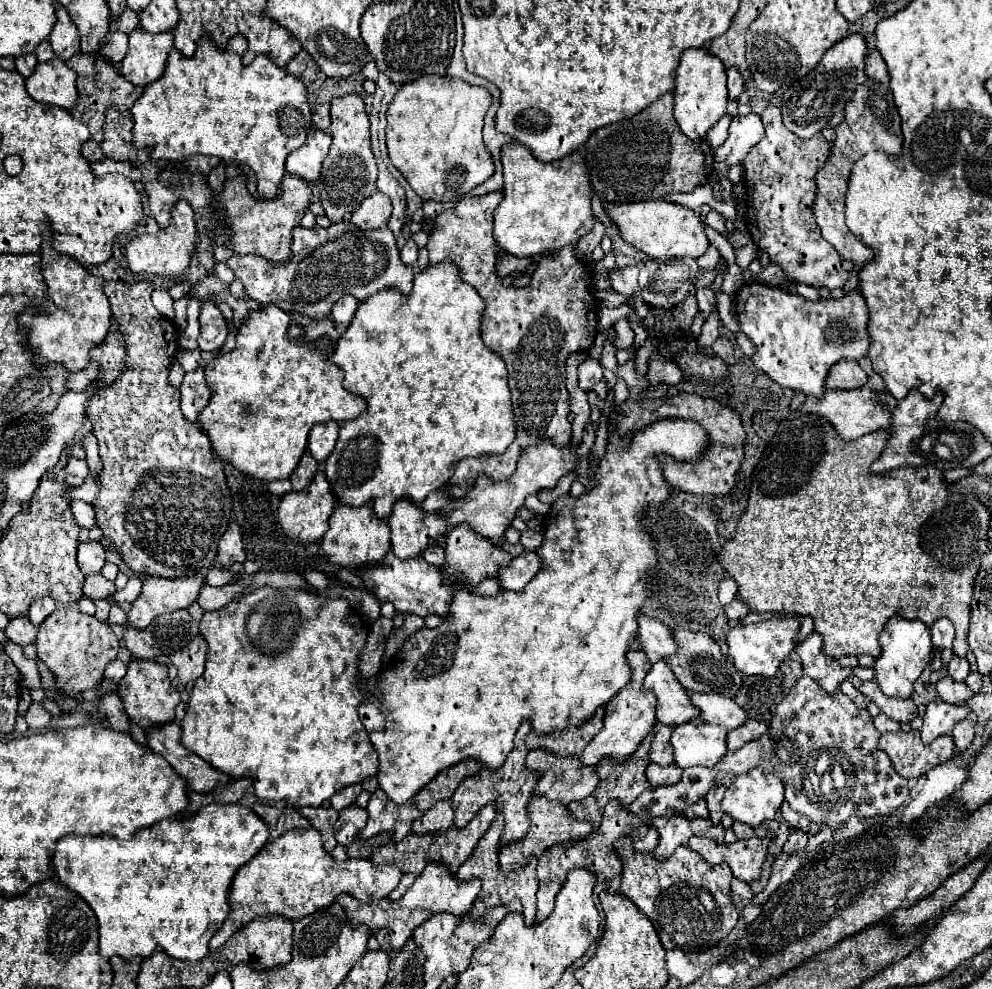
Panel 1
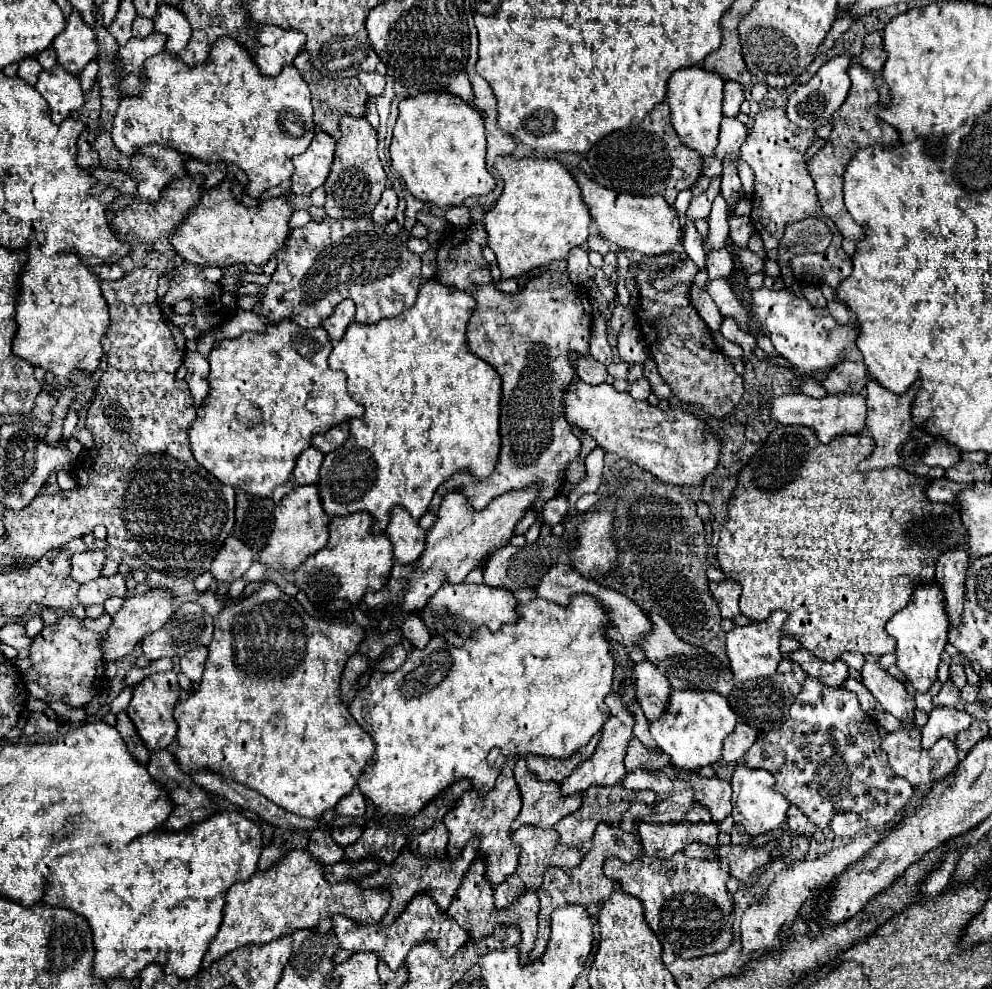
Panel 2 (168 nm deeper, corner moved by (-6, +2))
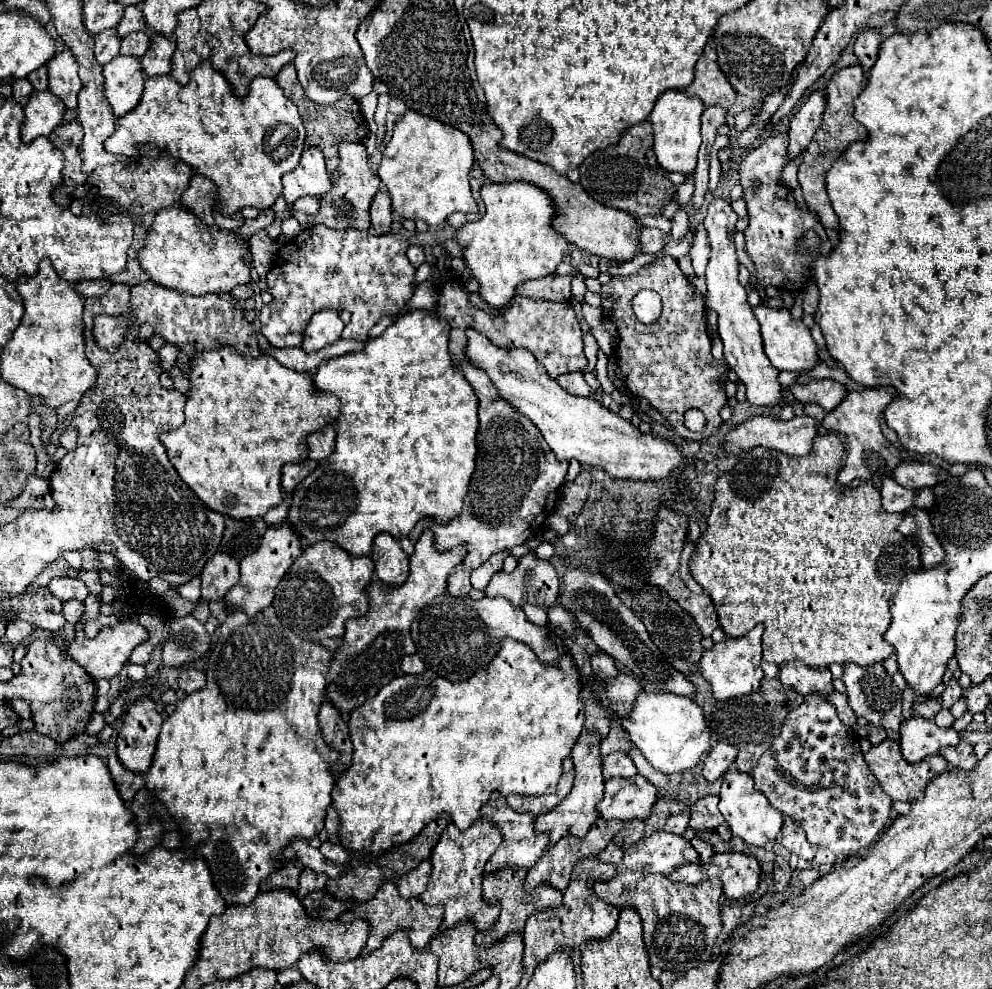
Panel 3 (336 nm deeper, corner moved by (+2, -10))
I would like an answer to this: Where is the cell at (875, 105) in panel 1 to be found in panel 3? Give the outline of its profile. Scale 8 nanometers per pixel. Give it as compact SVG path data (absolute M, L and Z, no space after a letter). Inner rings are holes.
M860 64L856 66L848 66L842 68L840 72L836 72L830 80L830 84L826 86L826 110L822 116L822 124L818 128L818 132L814 134L812 142L808 144L808 148L802 152L802 164L798 168L798 182L804 194L804 200L808 204L810 212L816 212L822 226L824 228L838 228L838 216L832 210L832 204L826 196L826 186L824 186L824 176L828 172L828 168L832 166L832 162L846 150L848 144L856 142L856 140L866 140L868 132L856 132L856 120L854 120L854 100L856 96L862 92L862 88L866 86L866 76Z

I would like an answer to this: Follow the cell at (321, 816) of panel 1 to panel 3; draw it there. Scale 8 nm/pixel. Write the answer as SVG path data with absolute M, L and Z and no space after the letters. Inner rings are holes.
M304 868L304 872L300 874L300 888L298 888L298 900L304 900L306 894L314 892L314 890L324 890L326 886L326 876L324 874L316 874L310 872L308 868Z

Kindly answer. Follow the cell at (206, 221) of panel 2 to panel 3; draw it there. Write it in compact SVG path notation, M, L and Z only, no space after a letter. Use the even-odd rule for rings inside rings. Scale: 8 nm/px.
M176 204L156 212L146 244L138 250L138 262L154 284L182 294L204 296L230 292L238 284L250 284L250 268L244 262L246 252L246 240L238 240L230 230L206 226L192 212Z

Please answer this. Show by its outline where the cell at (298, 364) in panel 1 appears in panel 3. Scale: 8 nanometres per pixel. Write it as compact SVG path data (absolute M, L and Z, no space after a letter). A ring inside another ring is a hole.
M232 346L196 354L186 372L190 390L186 394L186 420L180 428L160 434L168 458L184 484L214 512L236 520L262 518L270 508L282 504L280 470L288 462L302 462L308 456L308 434L338 418L338 398L330 392L314 392L312 376L288 370L272 356L246 358Z

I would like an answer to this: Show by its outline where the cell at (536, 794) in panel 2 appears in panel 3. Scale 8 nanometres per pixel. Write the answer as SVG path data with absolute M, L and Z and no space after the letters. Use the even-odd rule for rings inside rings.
M494 796L484 808L482 808L482 816L480 820L488 820L492 824L496 824L502 832L502 842L500 846L496 848L494 856L488 860L486 868L484 868L484 874L494 874L494 872L500 872L500 870L520 870L520 868L532 868L532 864L536 864L536 860L542 856L544 852L544 846L546 846L546 836L536 836L534 834L534 816L530 814L520 814L520 812L514 812L506 800L502 796Z

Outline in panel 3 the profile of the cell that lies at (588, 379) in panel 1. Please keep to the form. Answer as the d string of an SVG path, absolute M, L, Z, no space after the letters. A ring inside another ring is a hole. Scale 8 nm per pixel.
M568 372L558 378L558 384L572 396L590 396L590 386L586 384L582 372Z

